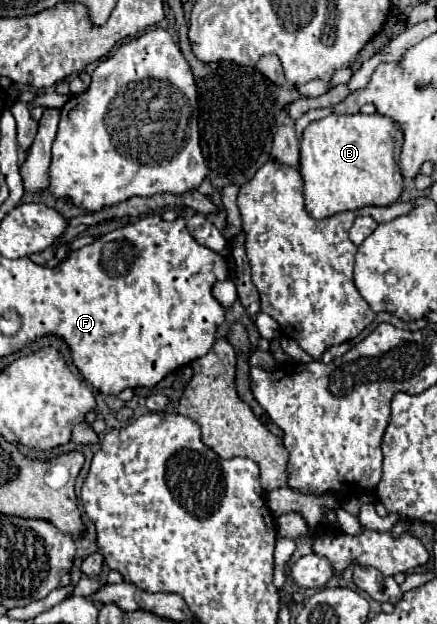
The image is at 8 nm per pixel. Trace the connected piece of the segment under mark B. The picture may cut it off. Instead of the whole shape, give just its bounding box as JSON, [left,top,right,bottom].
[300,115,402,219]

